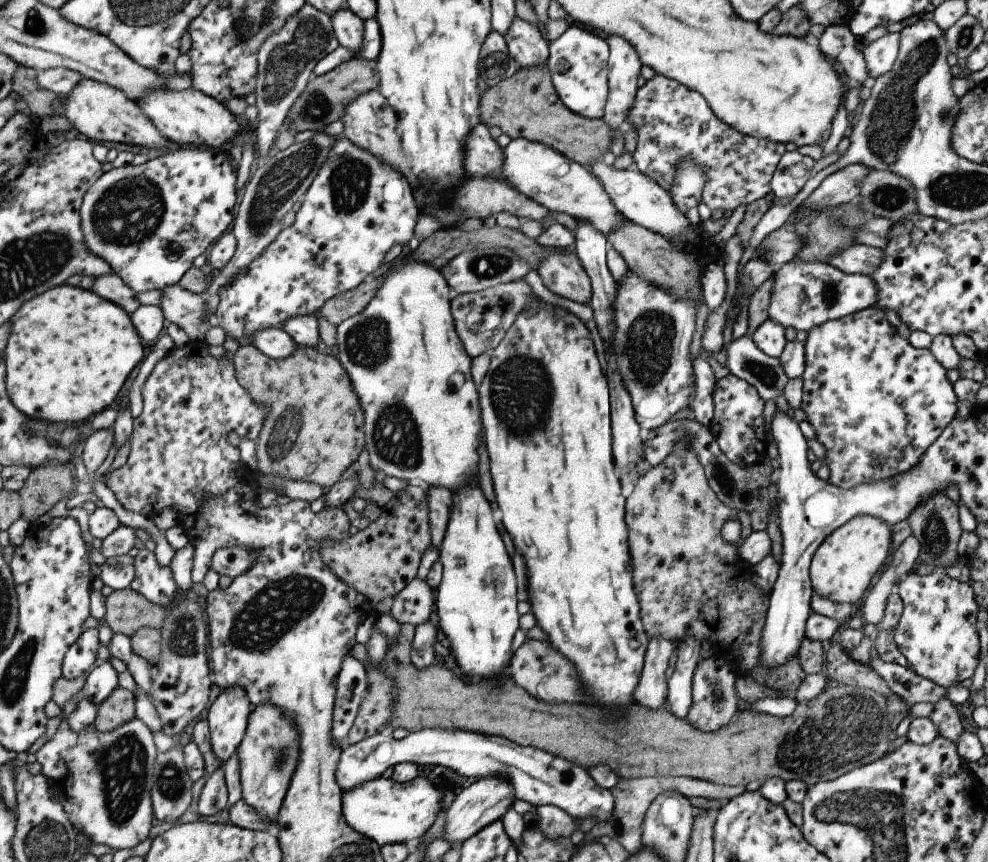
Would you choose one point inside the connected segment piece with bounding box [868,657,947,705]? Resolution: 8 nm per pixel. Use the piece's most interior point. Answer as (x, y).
(905, 683)

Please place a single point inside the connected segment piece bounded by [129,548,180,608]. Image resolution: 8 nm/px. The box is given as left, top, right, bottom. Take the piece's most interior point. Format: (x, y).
(156, 583)

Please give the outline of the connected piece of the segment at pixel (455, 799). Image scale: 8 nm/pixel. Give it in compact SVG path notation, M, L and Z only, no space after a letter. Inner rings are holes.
M502 776L494 778L480 778L469 787L452 795L449 804L446 807L446 830L442 834L444 840L448 842L461 842L480 832L482 828L491 822L501 820L502 816L512 808L516 800L514 786Z

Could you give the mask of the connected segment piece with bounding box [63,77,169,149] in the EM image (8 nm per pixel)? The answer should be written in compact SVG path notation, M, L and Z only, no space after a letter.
M82 78L80 84L72 88L72 92L64 102L63 114L73 124L78 132L84 134L94 144L98 142L113 142L117 144L132 144L148 149L164 149L169 143L163 134L146 118L140 106L130 100L122 90L108 86L89 78Z

